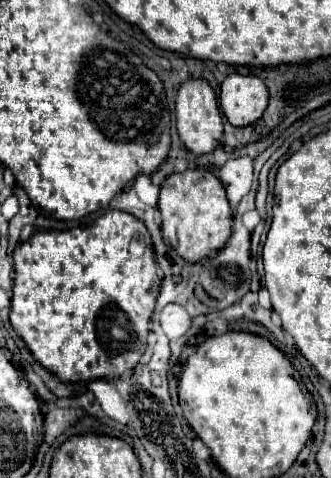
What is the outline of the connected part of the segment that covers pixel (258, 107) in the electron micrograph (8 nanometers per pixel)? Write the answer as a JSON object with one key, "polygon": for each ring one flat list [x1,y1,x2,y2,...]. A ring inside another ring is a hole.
{"polygon":[[231,73,221,83,219,105,231,125,243,127,255,123,267,107,267,87,255,75]]}

